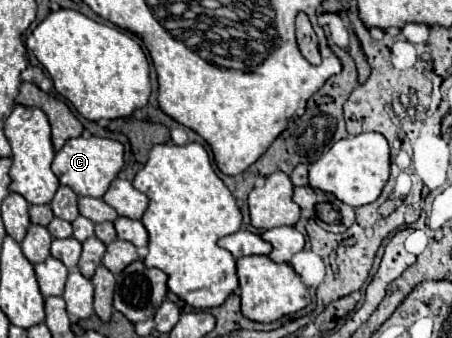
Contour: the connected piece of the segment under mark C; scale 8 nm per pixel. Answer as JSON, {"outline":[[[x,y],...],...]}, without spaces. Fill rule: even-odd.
{"outline":[[[80,135],[74,139],[68,139],[64,147],[56,153],[52,161],[52,171],[60,179],[60,185],[70,187],[76,195],[88,195],[88,197],[102,197],[112,179],[120,173],[124,165],[124,147],[122,143],[114,139],[94,137],[94,135]]]}

